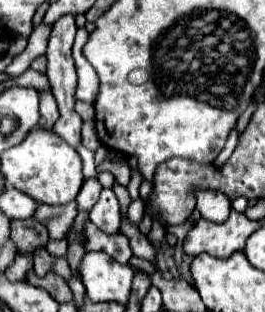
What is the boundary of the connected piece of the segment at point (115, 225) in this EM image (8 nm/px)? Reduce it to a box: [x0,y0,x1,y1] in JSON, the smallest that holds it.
[90,188,120,232]

